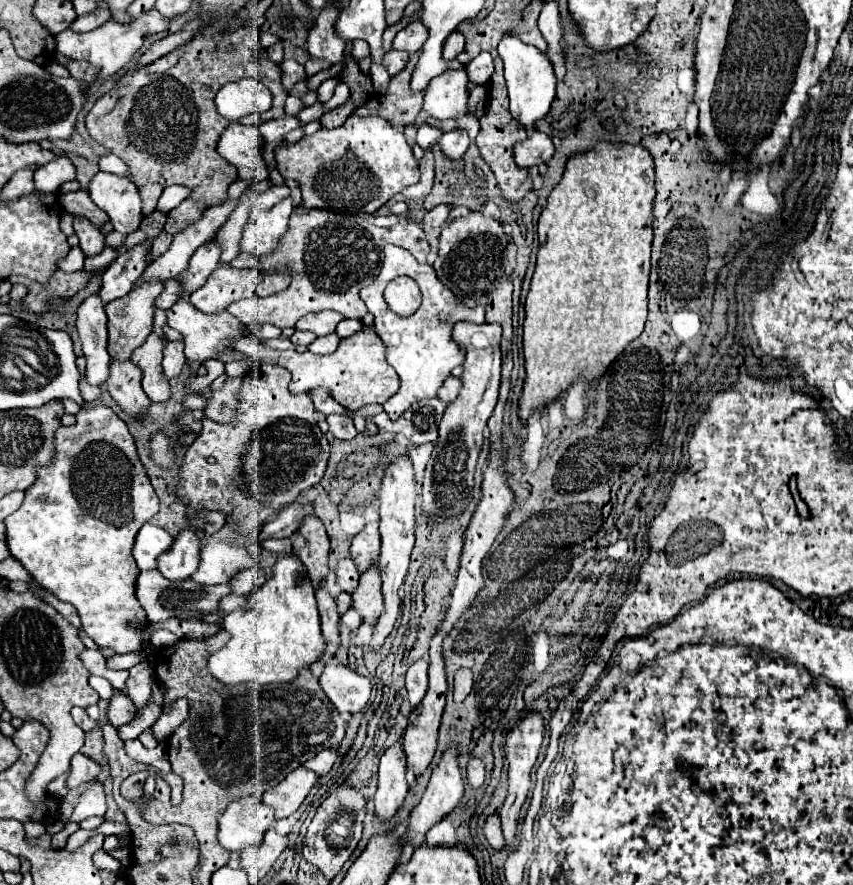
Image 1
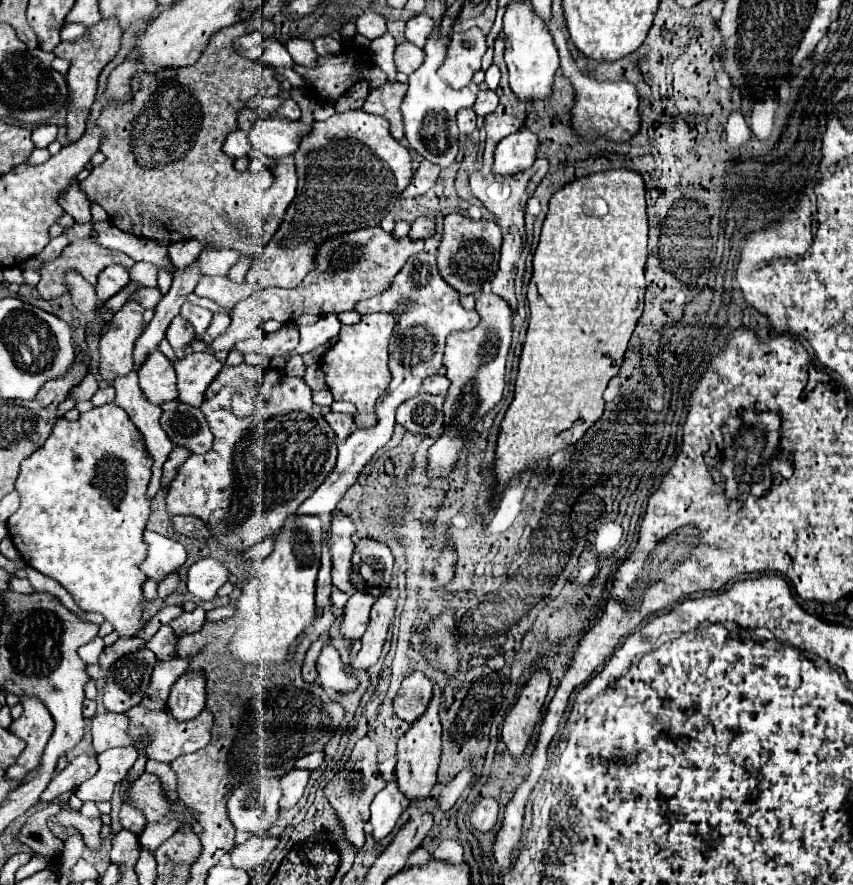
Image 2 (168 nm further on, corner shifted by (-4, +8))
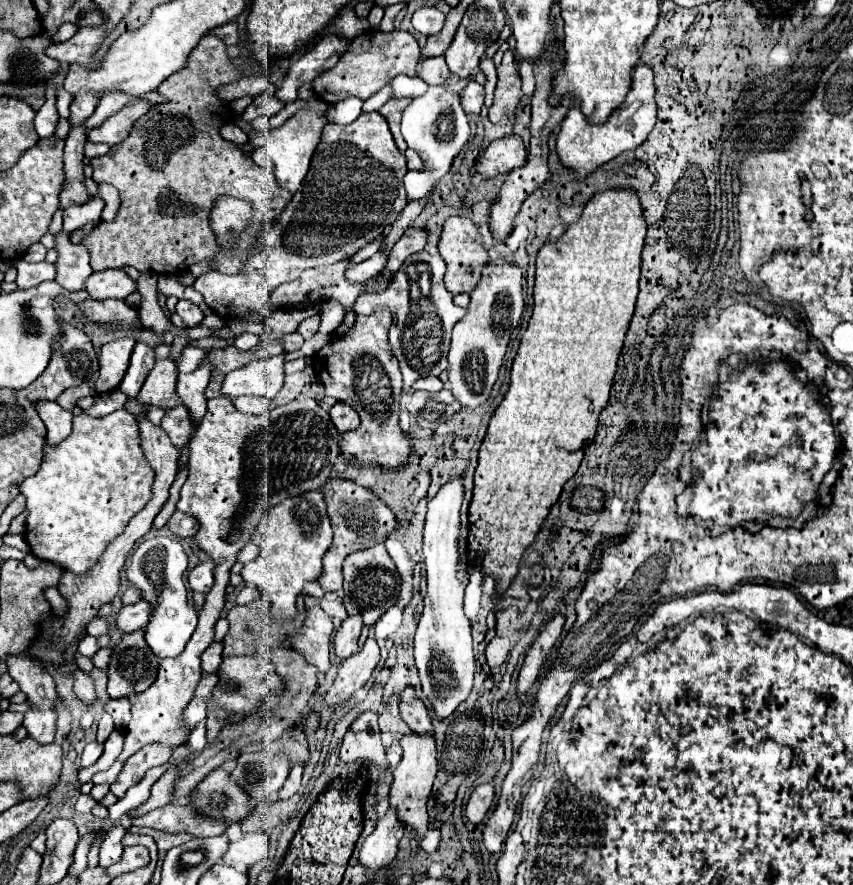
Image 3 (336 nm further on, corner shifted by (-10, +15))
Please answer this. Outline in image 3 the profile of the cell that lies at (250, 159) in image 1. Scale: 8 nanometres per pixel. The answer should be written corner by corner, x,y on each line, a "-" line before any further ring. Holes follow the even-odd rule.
232,122
224,124
224,126
220,128
220,134
222,134
224,140
236,142
236,144
246,144
246,142
248,142
248,136
246,136
246,134
236,126
236,124
232,124

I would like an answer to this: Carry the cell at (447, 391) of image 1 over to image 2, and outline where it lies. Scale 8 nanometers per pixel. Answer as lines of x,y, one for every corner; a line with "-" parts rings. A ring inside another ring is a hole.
432,375
432,377
424,379
422,389
424,389
426,393
430,393
430,395
446,395
448,383
450,383
450,381
448,381
444,375

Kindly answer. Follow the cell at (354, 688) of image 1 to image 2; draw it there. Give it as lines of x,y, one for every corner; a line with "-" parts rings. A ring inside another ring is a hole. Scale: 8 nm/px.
328,641
324,643
324,647
320,651
320,657
316,659
316,671
318,671
318,681
324,687
334,689
336,693
354,691
358,687
358,679
344,671
338,651

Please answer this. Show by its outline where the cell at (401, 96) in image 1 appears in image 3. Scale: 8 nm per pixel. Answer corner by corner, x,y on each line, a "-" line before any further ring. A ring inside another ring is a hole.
394,98
394,100
388,100
382,108
380,108
380,114
388,120
388,126
390,126
390,132
398,144
398,148
404,152
408,146
400,134
400,118
402,118
402,112
404,108
410,104
410,98

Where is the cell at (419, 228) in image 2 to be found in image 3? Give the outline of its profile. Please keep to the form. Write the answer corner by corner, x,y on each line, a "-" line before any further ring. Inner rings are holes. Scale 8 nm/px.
408,228
402,238
394,244
392,252
390,252
390,258
386,262
386,270
390,272
390,278
384,278
380,286
370,286
368,284
368,290
366,292
378,292
378,290
384,290
388,286
388,282
392,280
392,276
398,272
398,268
402,266
402,262
414,254
414,252
420,252
424,250
424,246
428,244
428,230
424,228

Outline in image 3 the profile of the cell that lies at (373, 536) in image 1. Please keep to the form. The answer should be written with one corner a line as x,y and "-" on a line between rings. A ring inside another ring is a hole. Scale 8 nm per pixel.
376,544
372,548
358,550
350,554
344,562
344,606
348,614
362,614
364,624
374,624
390,606
398,602
400,596
400,572
394,566
394,560
386,552
384,544
-
370,590
374,590
376,596
370,596

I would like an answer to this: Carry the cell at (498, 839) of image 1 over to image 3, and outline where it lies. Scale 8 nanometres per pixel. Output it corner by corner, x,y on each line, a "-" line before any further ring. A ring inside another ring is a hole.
480,784
474,788
474,792
470,794
470,800
466,804
466,818
472,824
480,824
484,822
488,810
494,804
494,786
492,784

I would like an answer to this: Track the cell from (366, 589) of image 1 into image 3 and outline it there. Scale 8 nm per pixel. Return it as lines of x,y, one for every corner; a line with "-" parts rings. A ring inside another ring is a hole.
348,616
342,622
342,626
338,628
338,632
334,636
336,656
340,656
344,660
358,652
358,638
360,638
362,628
364,628
364,622
360,616

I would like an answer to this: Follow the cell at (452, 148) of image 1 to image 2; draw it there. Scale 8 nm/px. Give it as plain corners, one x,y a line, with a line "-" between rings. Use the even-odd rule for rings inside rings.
462,109
458,113
458,127
460,127
460,133
472,133
474,127
476,127
476,113
472,109

